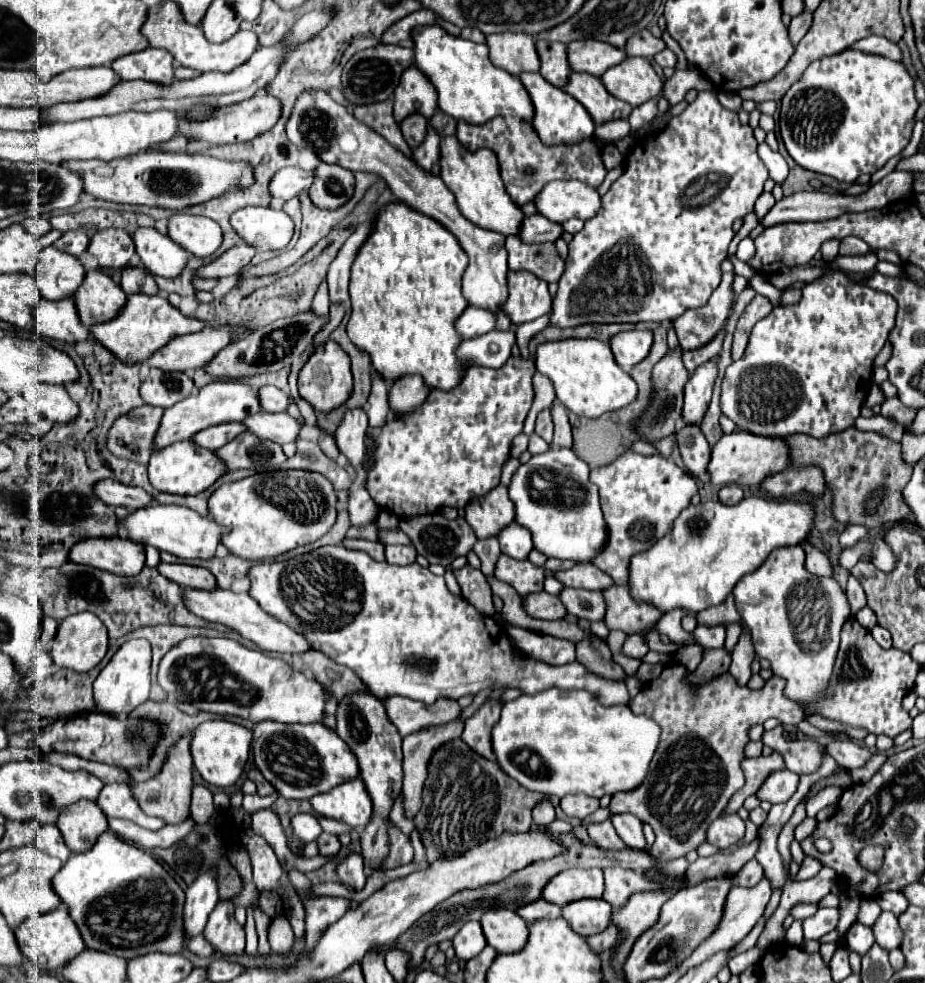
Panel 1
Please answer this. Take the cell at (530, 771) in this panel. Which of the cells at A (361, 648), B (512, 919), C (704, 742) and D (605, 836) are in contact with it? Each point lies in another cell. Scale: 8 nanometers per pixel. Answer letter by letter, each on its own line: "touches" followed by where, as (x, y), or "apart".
A: touches (577, 688)
B: apart
C: touches (654, 753)
D: apart

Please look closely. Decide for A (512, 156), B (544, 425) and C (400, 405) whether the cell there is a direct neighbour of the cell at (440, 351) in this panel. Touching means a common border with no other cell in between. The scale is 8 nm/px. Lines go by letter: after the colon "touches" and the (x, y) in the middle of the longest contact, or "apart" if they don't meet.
A: apart
B: apart
C: touches (413, 375)

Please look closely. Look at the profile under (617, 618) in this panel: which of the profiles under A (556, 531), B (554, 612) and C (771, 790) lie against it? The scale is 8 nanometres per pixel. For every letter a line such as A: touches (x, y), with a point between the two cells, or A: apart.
A: apart
B: apart
C: apart

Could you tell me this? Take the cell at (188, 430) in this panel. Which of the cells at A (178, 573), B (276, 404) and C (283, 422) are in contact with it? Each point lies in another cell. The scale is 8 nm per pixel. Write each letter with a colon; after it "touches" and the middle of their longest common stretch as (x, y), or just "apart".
A: apart
B: touches (259, 400)
C: touches (251, 415)

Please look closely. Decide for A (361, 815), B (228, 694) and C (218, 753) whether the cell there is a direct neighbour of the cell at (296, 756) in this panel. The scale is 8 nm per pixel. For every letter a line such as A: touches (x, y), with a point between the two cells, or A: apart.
A: touches (332, 787)
B: touches (288, 723)
C: touches (251, 738)

